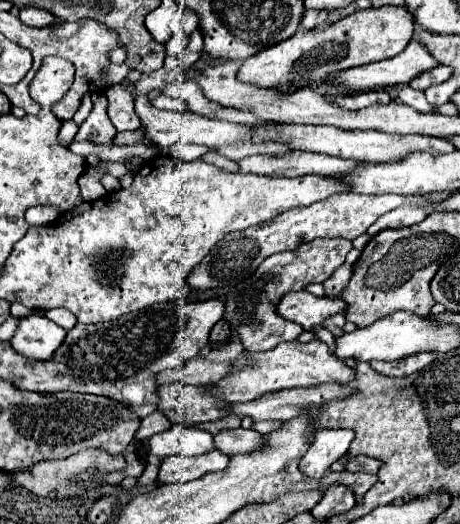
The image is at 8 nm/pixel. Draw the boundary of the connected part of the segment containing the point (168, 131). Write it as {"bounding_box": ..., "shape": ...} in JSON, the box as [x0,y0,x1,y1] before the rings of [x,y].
{"bounding_box":[135,96,291,160],"shape":[[[137,96],[135,98],[135,110],[141,118],[141,130],[143,136],[155,144],[159,144],[161,148],[171,146],[175,142],[185,142],[185,144],[207,144],[211,146],[217,154],[227,156],[231,160],[241,160],[245,156],[251,154],[285,154],[291,148],[287,144],[277,144],[277,142],[263,142],[263,144],[253,144],[251,142],[251,130],[243,124],[233,124],[233,122],[225,122],[225,120],[213,120],[213,118],[203,118],[197,116],[193,112],[169,112],[169,110],[157,110],[155,106],[151,106],[147,96]]]}

